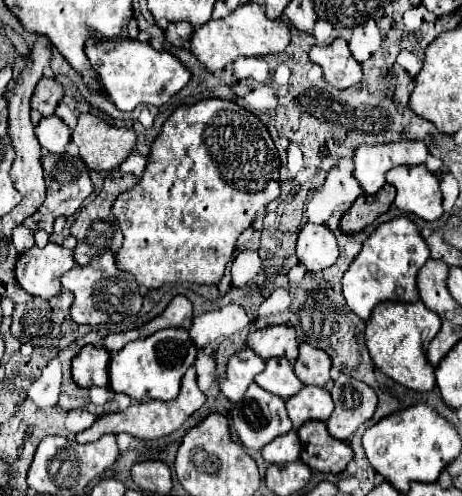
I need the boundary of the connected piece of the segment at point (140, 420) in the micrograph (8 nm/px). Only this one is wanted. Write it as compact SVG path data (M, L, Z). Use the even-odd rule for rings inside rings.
M188 368L188 372L182 378L182 390L180 390L180 394L178 394L176 400L172 400L172 402L148 400L148 402L132 404L126 410L120 410L120 412L114 412L114 414L104 414L88 430L80 432L76 436L76 442L78 444L88 444L88 442L96 442L104 434L120 434L120 432L128 432L128 434L132 434L134 438L140 438L140 440L162 438L162 436L168 436L174 430L178 430L190 414L194 414L196 410L202 408L204 402L206 402L206 396L198 388L198 384L196 384L196 368Z

